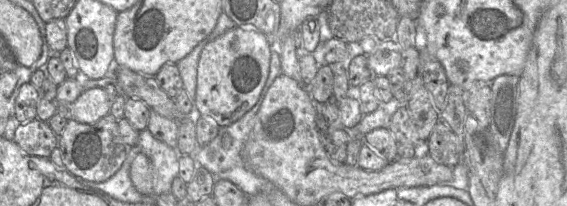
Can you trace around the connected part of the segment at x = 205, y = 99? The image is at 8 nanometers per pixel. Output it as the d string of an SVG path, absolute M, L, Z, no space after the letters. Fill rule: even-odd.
M234 27L201 51L194 99L195 115L204 116L220 127L240 119L258 101L269 74L271 45L259 30Z

